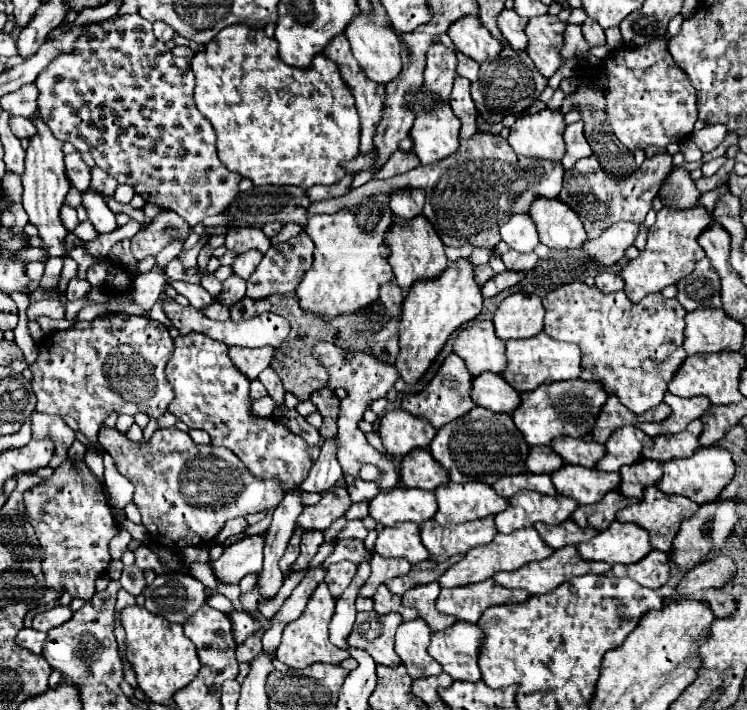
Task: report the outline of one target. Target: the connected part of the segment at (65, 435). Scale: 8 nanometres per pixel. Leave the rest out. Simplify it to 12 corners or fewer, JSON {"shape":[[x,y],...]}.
{"shape":[[32,415],[32,437],[52,437],[56,469],[68,455],[74,431],[56,415]]}

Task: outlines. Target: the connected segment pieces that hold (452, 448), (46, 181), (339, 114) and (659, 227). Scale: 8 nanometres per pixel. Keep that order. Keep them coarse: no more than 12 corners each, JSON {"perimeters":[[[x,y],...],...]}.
{"perimeters":[[[472,407],[430,453],[450,481],[492,485],[526,471],[508,413]],[[40,113],[26,153],[22,203],[50,257],[64,257],[58,219],[70,189],[62,141]],[[228,25],[194,55],[218,157],[332,185],[360,119],[338,65]],[[662,207],[620,273],[632,303],[676,285],[704,257],[704,207]]]}

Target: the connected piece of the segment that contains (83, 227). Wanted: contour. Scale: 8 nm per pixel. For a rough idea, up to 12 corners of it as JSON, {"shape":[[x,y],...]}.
{"shape":[[88,219],[79,224],[74,233],[83,241],[98,235]]}

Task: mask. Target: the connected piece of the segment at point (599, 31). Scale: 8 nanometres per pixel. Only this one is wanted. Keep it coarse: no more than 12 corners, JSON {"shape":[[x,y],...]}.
{"shape":[[590,17],[582,25],[590,47],[606,43],[604,29]]}

